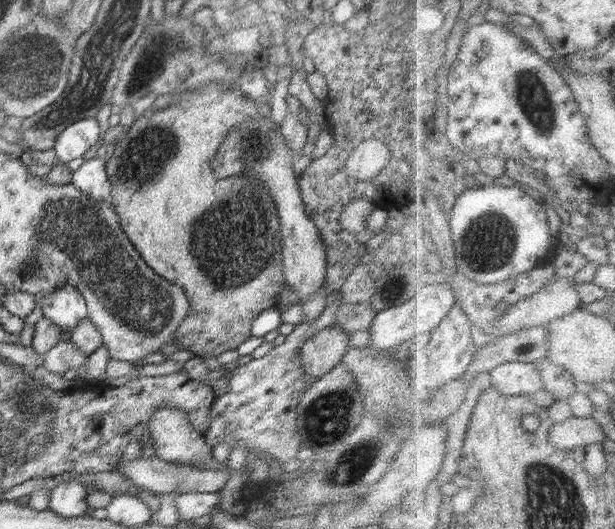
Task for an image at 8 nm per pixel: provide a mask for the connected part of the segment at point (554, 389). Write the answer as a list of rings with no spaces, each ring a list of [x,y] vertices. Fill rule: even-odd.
[[[541,360],[538,363],[538,368],[545,376],[545,389],[552,393],[555,400],[559,402],[568,402],[575,392],[578,392],[577,378],[568,368],[558,366],[549,360]]]

